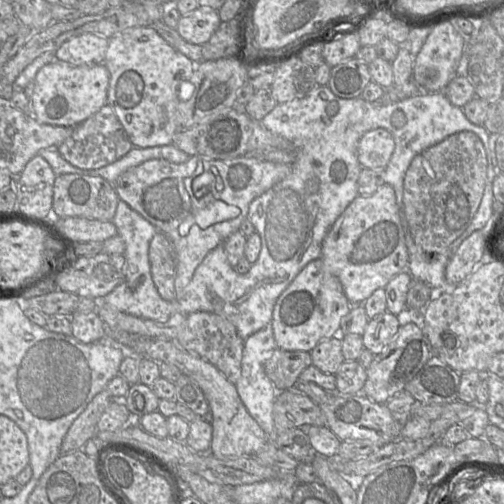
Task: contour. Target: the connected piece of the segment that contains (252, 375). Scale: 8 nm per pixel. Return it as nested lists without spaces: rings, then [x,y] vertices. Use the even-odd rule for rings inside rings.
[[[316,85],[303,98],[278,103],[264,118],[261,124],[272,133],[284,138],[296,153],[290,174],[265,193],[255,198],[249,205],[247,218],[253,224],[261,239],[261,251],[258,259],[245,274],[239,274],[228,262],[223,244],[210,251],[196,268],[192,280],[183,291],[181,298],[173,301],[164,300],[157,291],[151,275],[149,262],[149,244],[158,229],[119,199],[112,222],[125,242],[125,280],[116,286],[102,300],[113,308],[133,316],[154,321],[167,321],[175,313],[188,315],[197,311],[206,311],[223,316],[229,320],[244,341],[241,376],[235,383],[237,392],[252,418],[266,433],[269,441],[275,442],[277,430],[274,424],[273,407],[278,390],[264,370],[265,361],[278,348],[272,328],[272,315],[275,303],[282,292],[290,285],[301,270],[311,261],[321,257],[322,243],[328,231],[347,206],[359,195],[358,179],[362,166],[358,161],[357,147],[362,135],[369,130],[384,128],[388,130],[395,142],[395,149],[385,168],[385,183],[393,187],[396,203],[403,213],[403,182],[405,173],[412,159],[429,147],[441,142],[448,136],[471,131],[483,143],[487,156],[487,177],[484,194],[470,225],[461,234],[462,242],[476,230],[482,229],[493,214],[493,181],[498,170],[492,165],[489,146],[490,133],[483,125],[471,123],[462,108],[453,105],[444,92],[421,92],[398,102],[369,102],[361,97],[344,99],[336,96],[328,85]]]

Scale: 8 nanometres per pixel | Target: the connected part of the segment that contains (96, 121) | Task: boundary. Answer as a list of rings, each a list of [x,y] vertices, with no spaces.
[[[106,104],[97,113],[73,127],[71,135],[58,145],[57,150],[66,161],[75,167],[98,169],[117,161],[132,147],[114,110]]]

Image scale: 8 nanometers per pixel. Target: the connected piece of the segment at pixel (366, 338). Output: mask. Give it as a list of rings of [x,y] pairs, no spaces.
[[[385,311],[383,314],[369,319],[362,335],[363,345],[373,355],[379,355],[396,337],[400,324],[396,315]]]

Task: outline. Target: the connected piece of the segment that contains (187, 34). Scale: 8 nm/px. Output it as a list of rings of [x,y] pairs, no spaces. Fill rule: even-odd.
[[[198,7],[180,17],[176,31],[189,43],[203,45],[221,24],[218,11]]]

